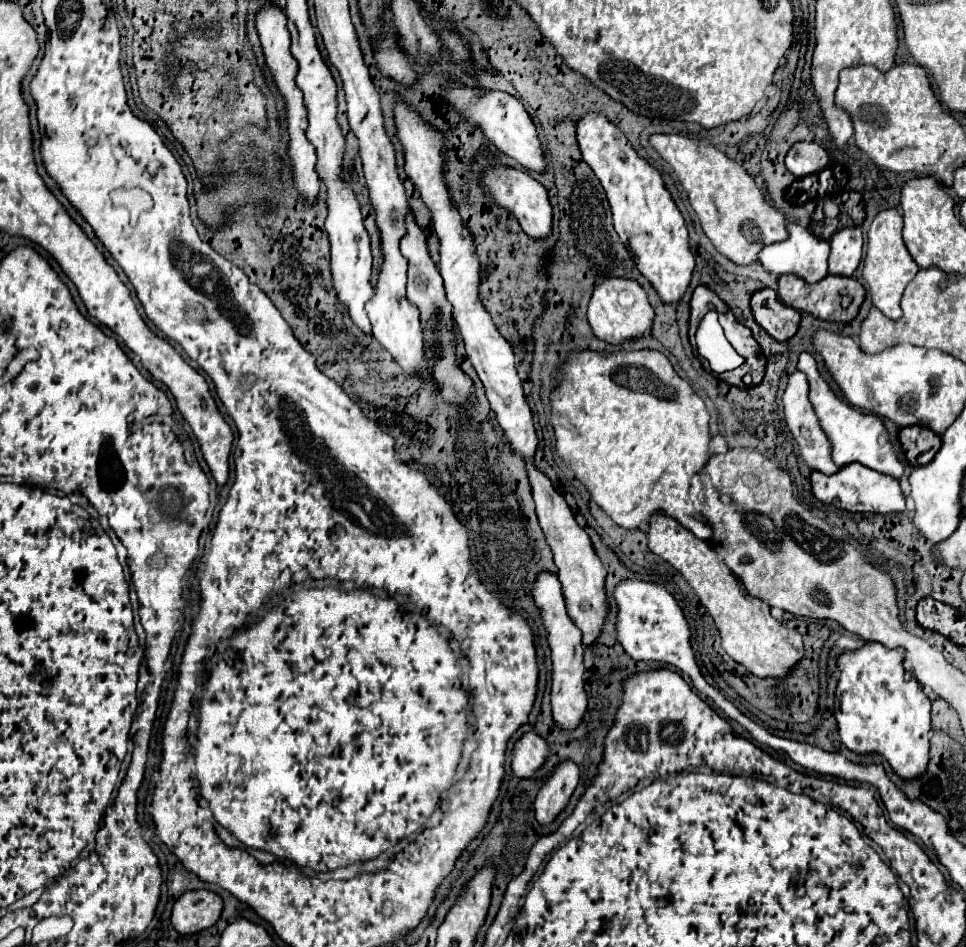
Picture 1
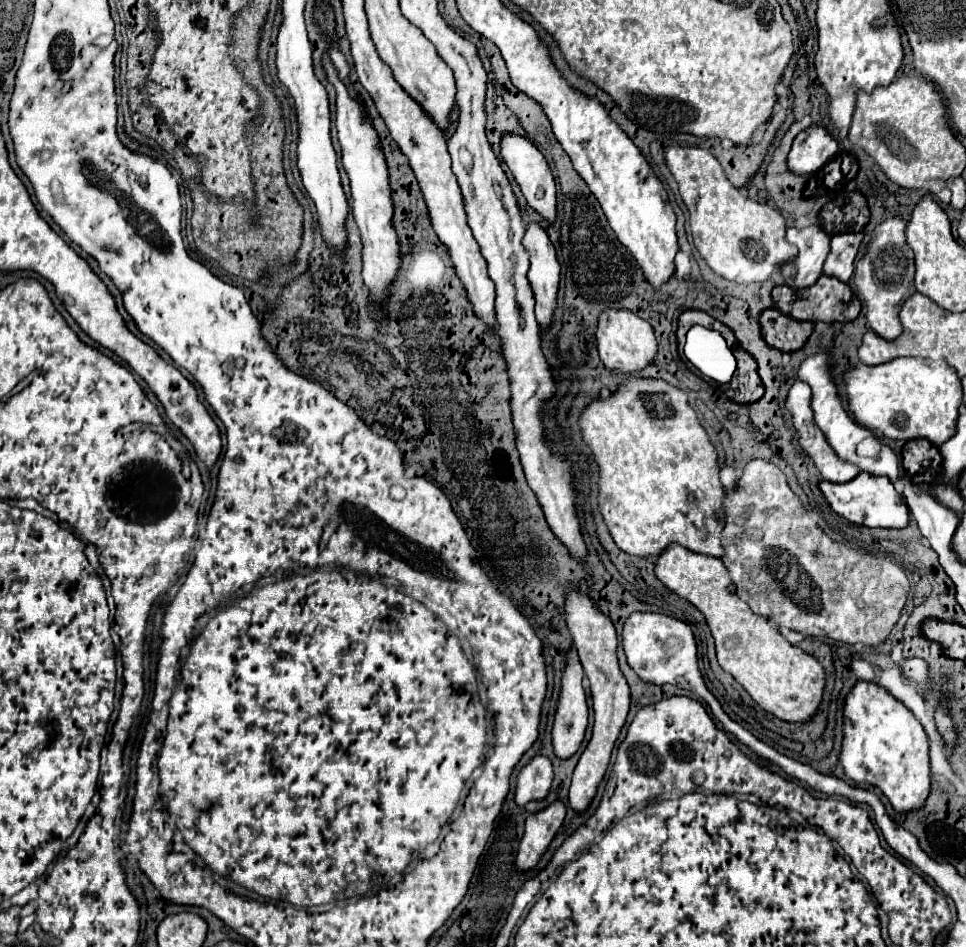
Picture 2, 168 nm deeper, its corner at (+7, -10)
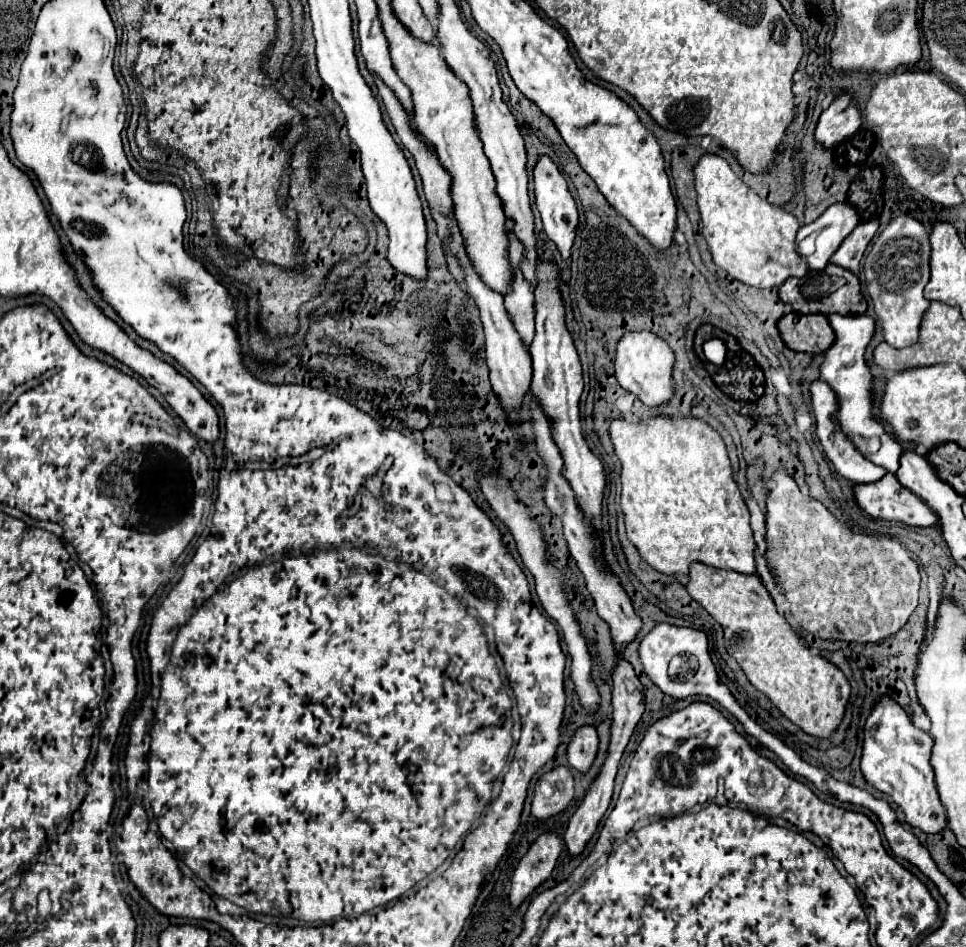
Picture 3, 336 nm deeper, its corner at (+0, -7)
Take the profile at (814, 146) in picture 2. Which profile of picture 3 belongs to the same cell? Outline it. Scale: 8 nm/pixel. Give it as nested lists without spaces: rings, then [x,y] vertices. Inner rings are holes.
[[[839,95],[821,113],[819,123],[815,127],[815,141],[821,147],[831,149],[841,141],[853,137],[859,127],[861,127],[861,115],[855,99],[849,95]]]

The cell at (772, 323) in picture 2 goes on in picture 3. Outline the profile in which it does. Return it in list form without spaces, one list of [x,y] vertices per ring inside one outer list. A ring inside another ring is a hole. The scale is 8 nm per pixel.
[[[787,313],[777,323],[785,345],[793,351],[823,353],[835,339],[825,315]]]

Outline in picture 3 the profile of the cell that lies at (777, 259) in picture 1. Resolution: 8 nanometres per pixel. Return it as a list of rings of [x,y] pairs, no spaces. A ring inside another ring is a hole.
[[[835,203],[831,205],[821,217],[817,217],[813,223],[803,225],[797,233],[797,239],[807,237],[815,229],[821,229],[821,233],[815,239],[815,253],[811,257],[805,257],[811,271],[823,269],[829,263],[829,257],[837,251],[841,241],[857,227],[859,215],[855,207],[849,203]]]

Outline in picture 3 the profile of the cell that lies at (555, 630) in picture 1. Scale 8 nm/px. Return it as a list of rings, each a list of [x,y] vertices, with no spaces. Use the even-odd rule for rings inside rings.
[[[583,725],[575,731],[575,735],[571,737],[569,745],[567,745],[567,761],[573,769],[577,771],[587,771],[597,755],[597,731],[595,725]]]

